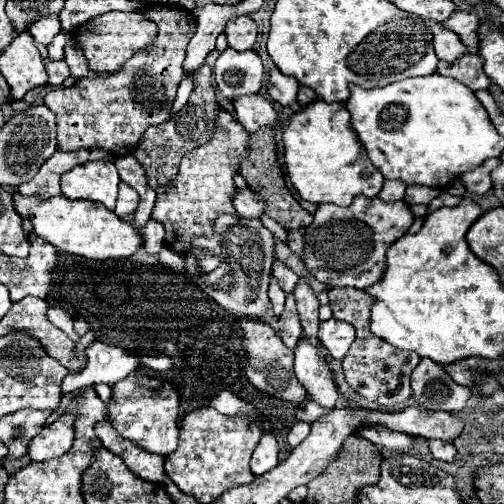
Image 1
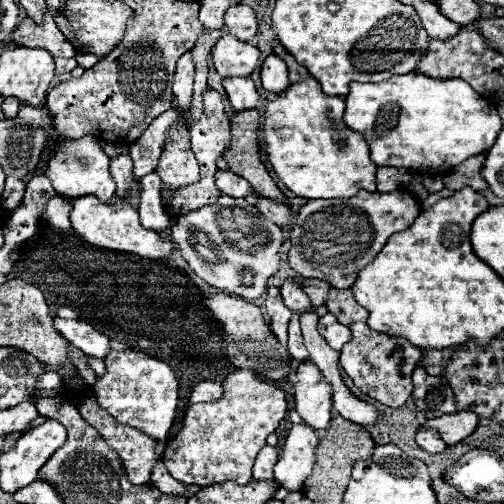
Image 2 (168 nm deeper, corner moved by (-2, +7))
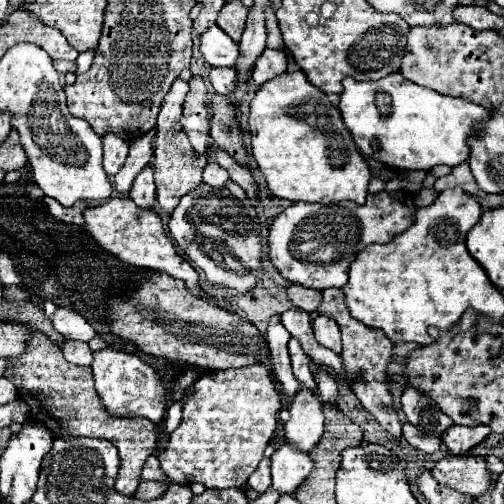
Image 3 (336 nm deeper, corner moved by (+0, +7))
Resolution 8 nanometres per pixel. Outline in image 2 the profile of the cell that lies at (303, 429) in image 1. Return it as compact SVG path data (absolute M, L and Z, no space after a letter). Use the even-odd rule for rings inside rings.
M294 424L274 466L274 480L290 492L300 492L316 464L318 434L306 424Z

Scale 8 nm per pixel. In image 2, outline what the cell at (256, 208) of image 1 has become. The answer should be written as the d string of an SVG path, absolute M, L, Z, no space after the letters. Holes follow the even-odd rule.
M218 170L216 172L216 186L222 194L228 194L232 198L244 198L246 194L252 192L250 184L242 176L238 176L230 170Z

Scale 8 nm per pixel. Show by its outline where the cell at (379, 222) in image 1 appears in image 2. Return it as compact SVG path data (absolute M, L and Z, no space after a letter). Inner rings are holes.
M360 190L346 200L310 200L298 210L290 230L292 248L288 250L288 264L304 278L318 278L334 288L352 288L356 272L370 264L386 240L406 230L420 212L422 204L408 190L386 194Z

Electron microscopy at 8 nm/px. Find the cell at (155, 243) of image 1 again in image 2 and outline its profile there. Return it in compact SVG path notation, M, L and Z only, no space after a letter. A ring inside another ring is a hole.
M154 172L142 176L138 196L140 196L140 206L138 206L140 222L146 228L152 228L160 234L166 234L166 230L170 228L170 216L166 214L164 204L162 204L162 180L160 180L160 176Z

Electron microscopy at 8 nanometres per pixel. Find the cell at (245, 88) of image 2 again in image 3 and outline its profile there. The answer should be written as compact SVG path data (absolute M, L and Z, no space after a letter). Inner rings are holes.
M212 68L210 70L210 84L220 96L230 96L236 90L238 72L234 68Z

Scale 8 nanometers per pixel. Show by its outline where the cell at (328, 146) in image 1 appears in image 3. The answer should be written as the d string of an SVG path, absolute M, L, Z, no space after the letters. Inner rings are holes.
M302 70L284 72L284 76L278 76L276 80L262 84L254 100L250 102L248 124L252 132L252 154L274 196L292 202L332 204L340 200L354 200L358 204L364 204L368 182L372 178L370 166L358 152L348 128L344 126L340 110L320 88L308 82Z

